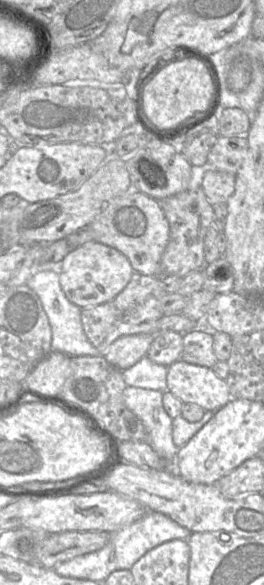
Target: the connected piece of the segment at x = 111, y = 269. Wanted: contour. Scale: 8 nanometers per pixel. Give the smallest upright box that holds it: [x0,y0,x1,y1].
[60,240,134,309]

